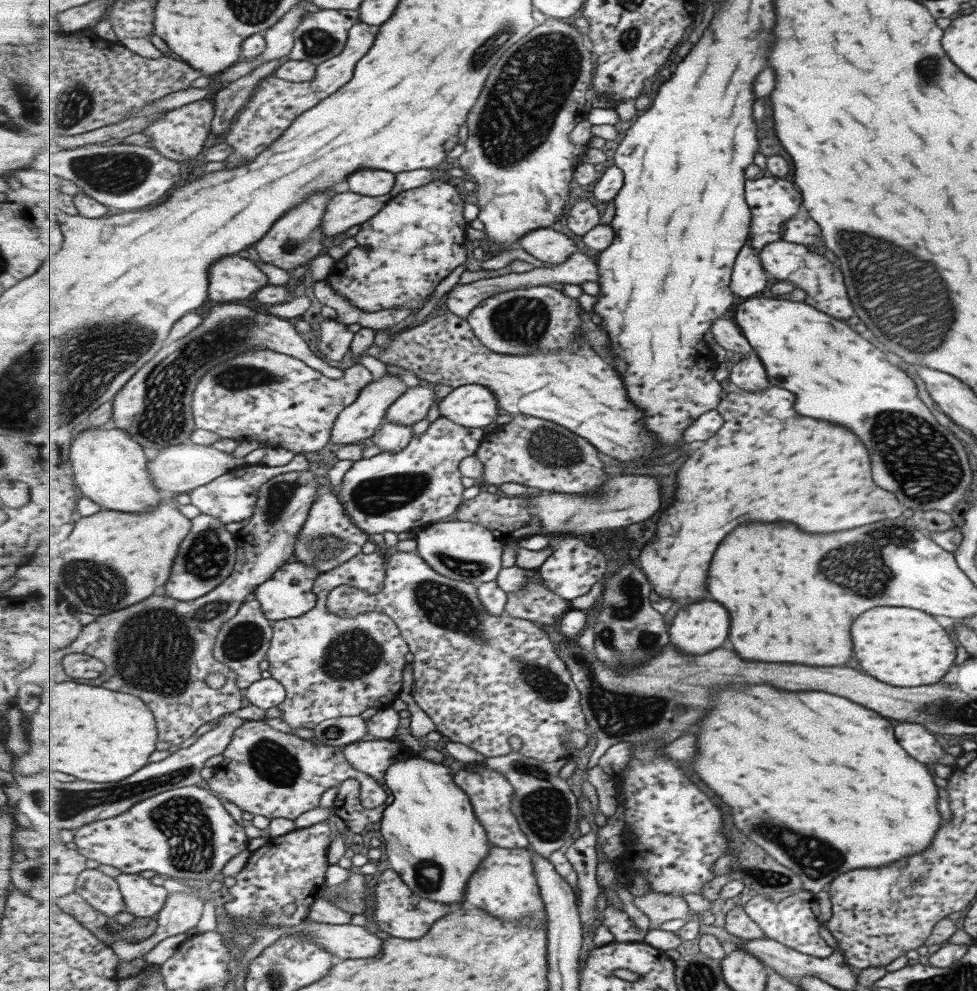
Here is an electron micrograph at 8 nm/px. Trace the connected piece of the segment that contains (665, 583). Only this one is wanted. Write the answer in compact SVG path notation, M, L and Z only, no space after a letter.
M777 386L761 391L731 387L731 393L723 397L716 410L723 415L724 425L683 463L675 502L663 512L657 536L643 546L637 559L659 596L689 606L691 600L703 602L707 598L713 556L721 542L741 524L793 522L807 534L831 534L901 516L903 508L899 502L871 482L869 458L863 444L845 428L799 416L793 406L795 394Z

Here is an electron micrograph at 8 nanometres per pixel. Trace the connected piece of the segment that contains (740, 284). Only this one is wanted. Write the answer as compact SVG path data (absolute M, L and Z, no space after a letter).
M749 236L734 265L731 290L747 300L759 296L765 288L767 288L767 273L762 267L761 257L757 256L757 250L753 248L753 238Z

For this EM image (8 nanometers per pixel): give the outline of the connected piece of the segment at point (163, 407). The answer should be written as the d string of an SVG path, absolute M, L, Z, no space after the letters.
M221 303L209 305L205 309L205 322L197 326L193 332L159 350L153 360L147 362L135 378L119 392L115 398L116 428L127 430L141 446L147 448L167 448L190 442L191 435L197 428L192 403L199 381L215 365L230 361L231 358L249 351L249 349L271 349L279 353L303 359L307 365L315 367L329 378L345 377L344 368L336 368L319 358L311 346L303 340L299 330L291 324L291 320L283 320L279 315L259 314L243 304Z

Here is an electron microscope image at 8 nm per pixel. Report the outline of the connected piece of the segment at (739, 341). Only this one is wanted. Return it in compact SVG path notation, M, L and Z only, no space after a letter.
M719 317L719 319L713 321L711 332L722 348L734 352L739 357L747 355L754 349L735 319L727 320L727 318Z

